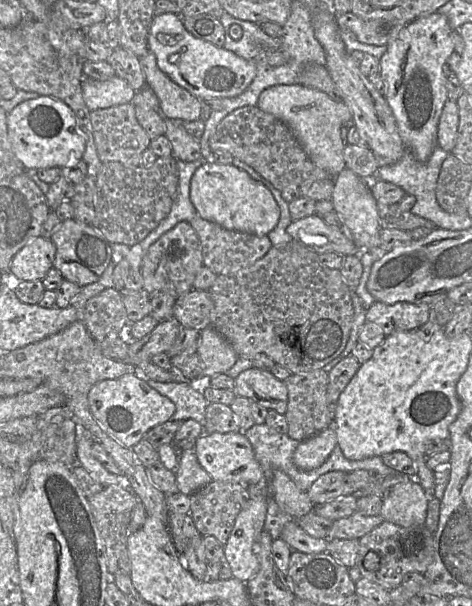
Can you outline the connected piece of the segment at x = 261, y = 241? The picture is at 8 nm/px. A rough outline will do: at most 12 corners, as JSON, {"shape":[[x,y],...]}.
{"shape":[[195,214],[188,223],[203,266],[217,275],[254,264],[267,235],[225,229]]}

